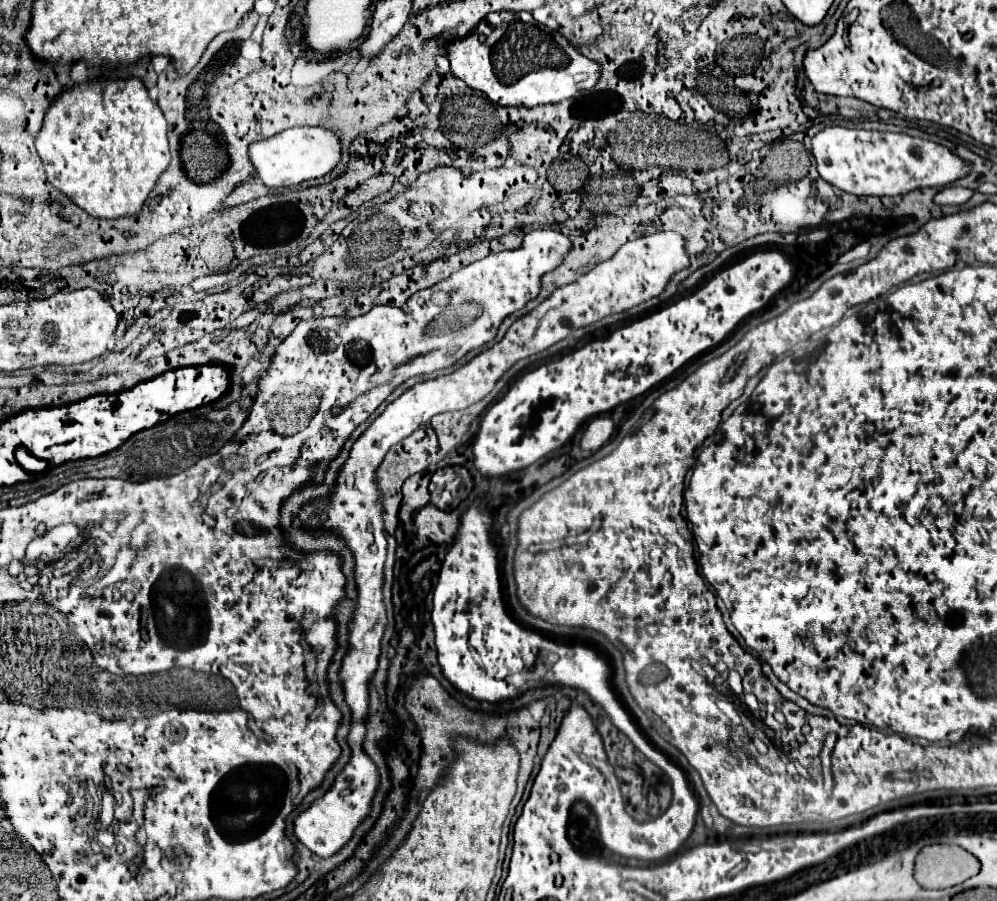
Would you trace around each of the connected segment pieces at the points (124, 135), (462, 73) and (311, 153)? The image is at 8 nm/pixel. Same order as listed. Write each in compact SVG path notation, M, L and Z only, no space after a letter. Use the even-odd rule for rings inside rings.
M95 78L63 90L45 112L35 148L43 160L49 182L95 218L119 218L141 210L155 180L169 164L165 116L157 102L149 98L139 78Z
M493 12L485 16L465 38L457 38L445 44L451 74L465 80L467 86L487 94L491 102L501 106L513 106L513 102L525 102L525 78L521 78L521 82L513 82L513 86L505 86L505 82L501 82L501 78L493 74L493 66L489 66L489 46L493 46L493 42L497 42L497 38L505 34L505 26L509 26L509 22L517 22L517 18L513 18L513 12Z
M289 128L271 138L253 142L249 146L249 160L255 168L255 178L269 190L297 186L305 180L325 176L339 162L341 144L331 130L323 128Z

